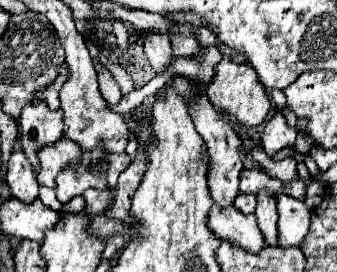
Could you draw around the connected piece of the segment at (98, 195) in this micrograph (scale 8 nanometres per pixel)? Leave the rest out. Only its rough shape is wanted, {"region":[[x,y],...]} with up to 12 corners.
{"region":[[113,188],[85,190],[87,212],[105,212]]}

